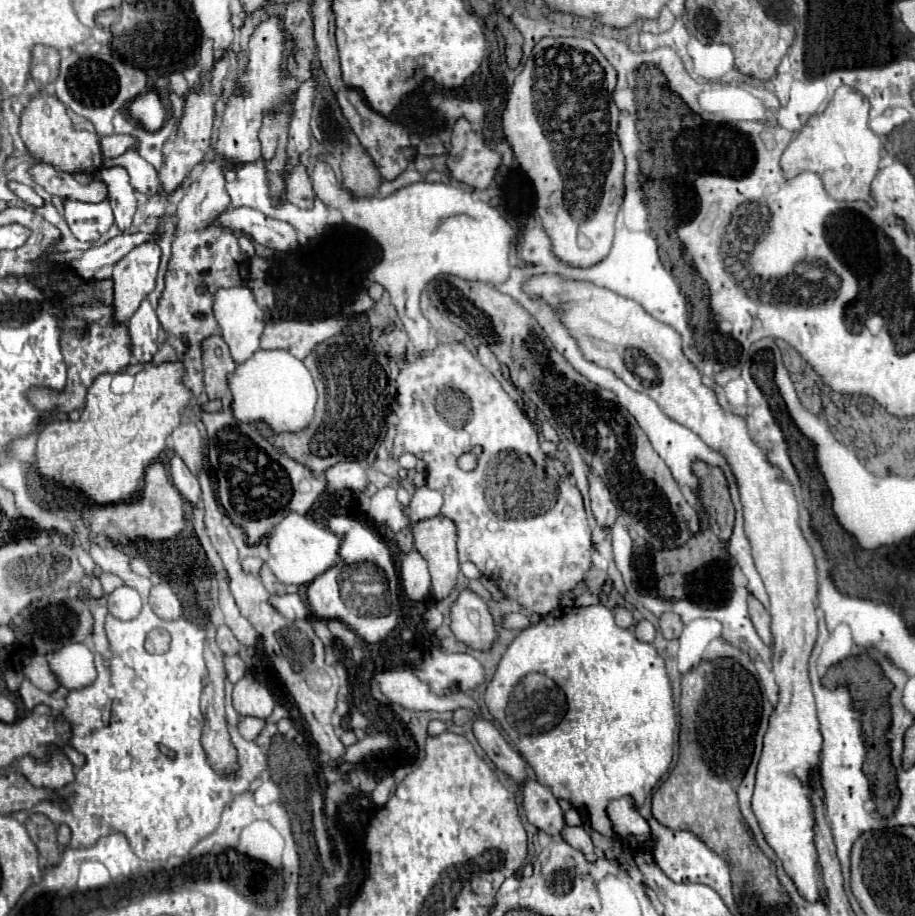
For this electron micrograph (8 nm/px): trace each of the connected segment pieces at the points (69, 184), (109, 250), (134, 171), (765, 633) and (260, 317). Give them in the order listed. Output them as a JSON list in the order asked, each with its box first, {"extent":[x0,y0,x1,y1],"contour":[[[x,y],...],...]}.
[{"extent":[30,162,106,202],"contour":[[[34,162],[30,166],[30,176],[48,194],[54,194],[62,200],[70,198],[70,200],[84,200],[84,202],[100,202],[102,198],[106,198],[104,182],[94,180],[90,186],[82,186],[68,172],[62,172],[52,164]]]},{"extent":[68,232,160,280],"contour":[[[124,232],[124,234],[108,240],[102,246],[92,246],[90,250],[84,252],[84,256],[80,260],[72,260],[72,262],[68,262],[68,266],[72,266],[84,280],[111,278],[114,265],[120,258],[124,258],[132,248],[136,248],[144,242],[150,242],[150,240],[158,240],[158,238],[160,238],[160,234],[156,234],[156,232],[154,234],[144,234],[144,232],[126,234]]]},{"extent":[116,152,162,196],"contour":[[[124,152],[122,156],[116,158],[116,164],[124,166],[128,170],[130,182],[138,192],[142,192],[146,196],[162,194],[162,186],[160,186],[156,168],[150,162],[146,162],[138,152]]]},{"extent":[748,596,772,646],"contour":[[[754,596],[748,598],[748,608],[750,608],[750,618],[752,618],[752,624],[754,624],[756,632],[758,632],[758,636],[762,638],[764,644],[772,646],[772,630],[770,630],[772,618],[770,618],[768,610]]]},{"extent":[214,286,264,364],"contour":[[[236,286],[236,288],[220,288],[214,294],[214,316],[220,326],[220,334],[226,340],[230,354],[236,364],[246,362],[260,346],[260,334],[264,330],[264,312],[256,304],[252,292],[246,286]]]}]

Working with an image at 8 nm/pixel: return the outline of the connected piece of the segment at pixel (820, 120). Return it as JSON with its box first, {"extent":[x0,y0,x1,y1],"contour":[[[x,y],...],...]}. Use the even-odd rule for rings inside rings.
{"extent":[782,86,882,202],"contour":[[[840,86],[822,114],[808,120],[802,132],[782,154],[782,170],[786,178],[792,178],[804,170],[820,174],[828,194],[836,200],[866,200],[874,202],[870,184],[878,176],[878,164],[882,158],[882,138],[868,126],[868,98],[850,86]]]}

